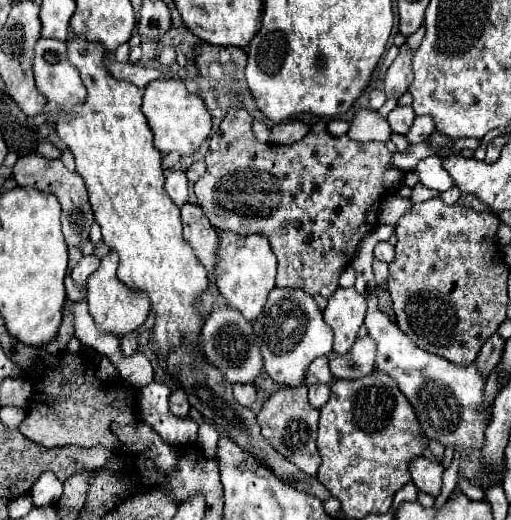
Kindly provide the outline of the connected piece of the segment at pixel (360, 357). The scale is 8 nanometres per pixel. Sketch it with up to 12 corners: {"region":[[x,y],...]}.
{"region":[[358,338],[344,356],[328,356],[334,378],[364,378],[374,372],[378,346]]}

